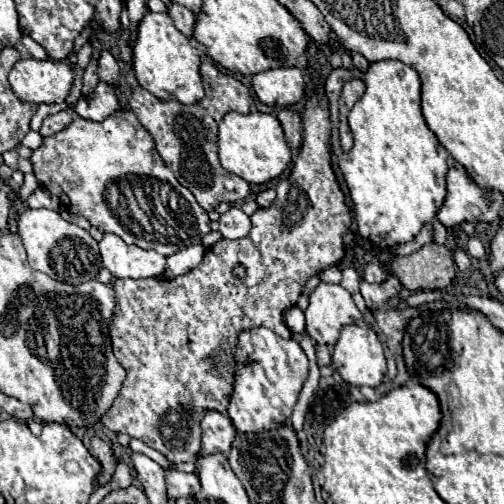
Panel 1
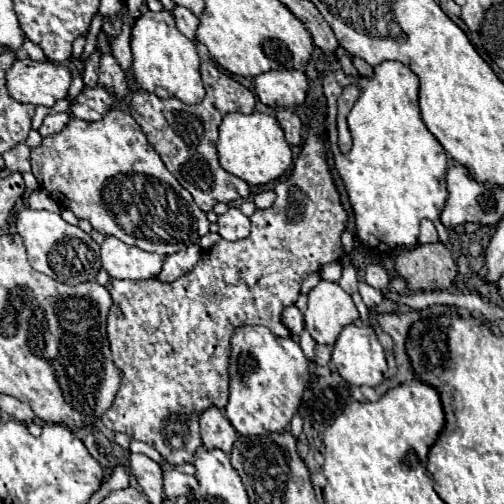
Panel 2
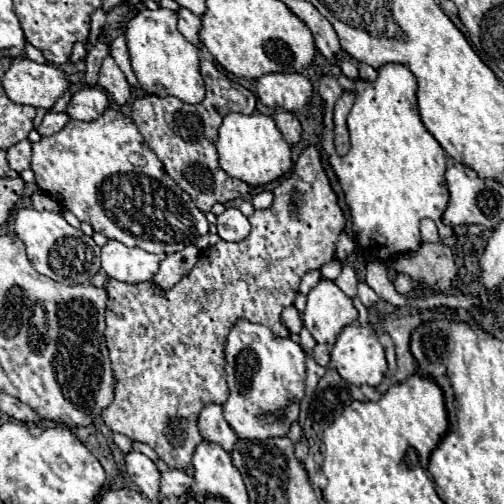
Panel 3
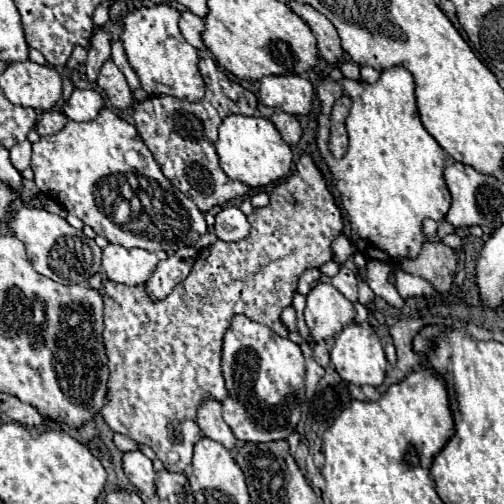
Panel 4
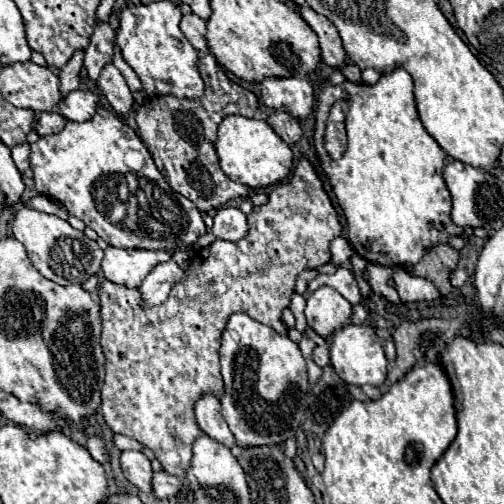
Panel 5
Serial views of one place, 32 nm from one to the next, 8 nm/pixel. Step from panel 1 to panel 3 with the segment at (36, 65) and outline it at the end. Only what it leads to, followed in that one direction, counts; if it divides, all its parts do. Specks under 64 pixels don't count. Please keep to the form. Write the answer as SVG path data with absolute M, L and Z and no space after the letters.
M28 58L14 60L2 76L8 98L16 104L30 104L34 108L52 108L70 86L66 72L54 64L36 64Z

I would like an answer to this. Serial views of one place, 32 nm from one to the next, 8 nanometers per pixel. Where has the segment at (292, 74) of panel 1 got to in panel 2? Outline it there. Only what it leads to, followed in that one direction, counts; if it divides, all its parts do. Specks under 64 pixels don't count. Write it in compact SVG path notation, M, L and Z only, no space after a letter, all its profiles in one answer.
M272 70L254 78L254 92L272 108L294 108L306 100L308 80L300 70Z

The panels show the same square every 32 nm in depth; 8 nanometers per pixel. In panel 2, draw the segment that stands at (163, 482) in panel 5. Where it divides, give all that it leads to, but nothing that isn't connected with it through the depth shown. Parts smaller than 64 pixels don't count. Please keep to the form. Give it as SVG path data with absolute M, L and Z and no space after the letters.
M168 470L164 472L164 494L168 498L178 498L178 496L188 496L190 492L196 490L198 480L190 474L182 474L178 470Z

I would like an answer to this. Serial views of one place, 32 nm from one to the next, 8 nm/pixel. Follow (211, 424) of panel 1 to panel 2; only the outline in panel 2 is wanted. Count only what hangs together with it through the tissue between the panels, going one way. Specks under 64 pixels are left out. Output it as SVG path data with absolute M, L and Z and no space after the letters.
M208 408L202 412L200 430L204 448L220 448L226 454L232 450L232 444L238 438L236 430L232 424L228 424L228 418L224 418L218 408Z

